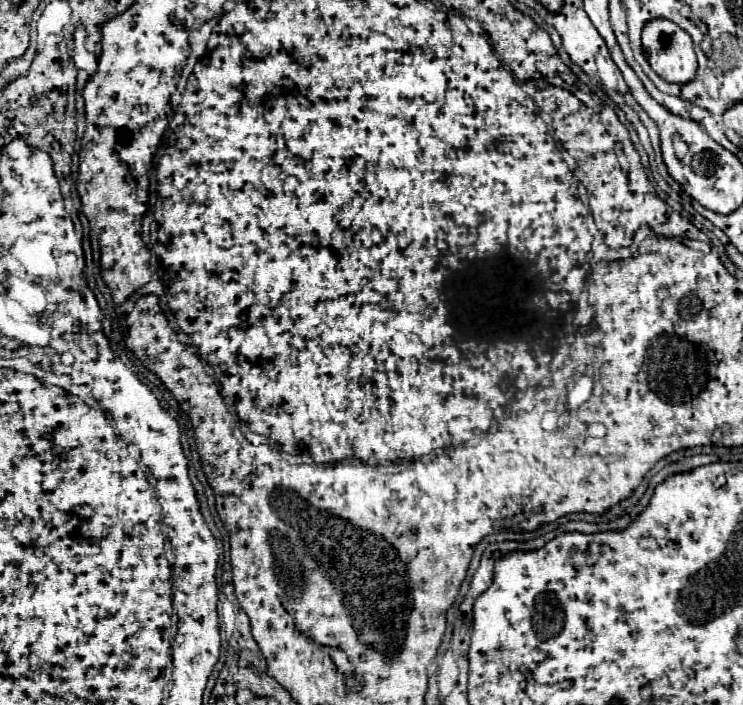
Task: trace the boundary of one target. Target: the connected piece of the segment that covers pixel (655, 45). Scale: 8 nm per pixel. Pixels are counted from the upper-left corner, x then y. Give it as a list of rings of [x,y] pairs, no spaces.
[[[654,18],[654,20],[646,22],[646,26],[642,28],[642,46],[644,46],[644,56],[650,62],[652,70],[658,76],[662,76],[664,80],[676,82],[676,84],[686,84],[694,78],[698,64],[696,64],[692,38],[672,20]]]

